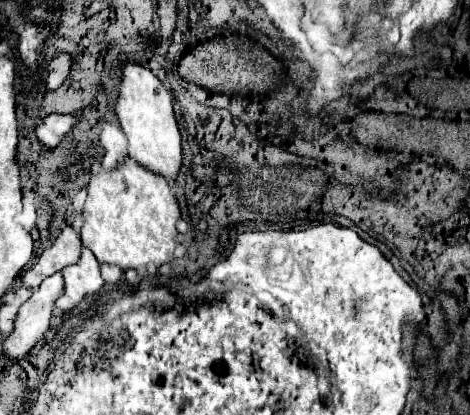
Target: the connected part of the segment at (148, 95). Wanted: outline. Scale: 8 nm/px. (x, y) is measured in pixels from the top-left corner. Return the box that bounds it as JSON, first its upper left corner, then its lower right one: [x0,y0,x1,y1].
[114,64,182,180]

